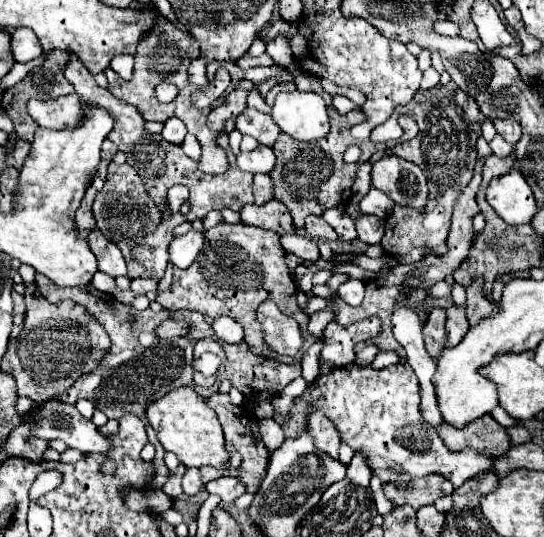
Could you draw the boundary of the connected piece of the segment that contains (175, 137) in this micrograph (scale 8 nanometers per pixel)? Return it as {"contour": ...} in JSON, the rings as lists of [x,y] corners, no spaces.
{"contour":[[[169,118],[165,122],[163,132],[161,132],[161,136],[173,144],[181,144],[183,138],[185,138],[185,134],[187,134],[187,128],[181,124],[179,118]]]}

